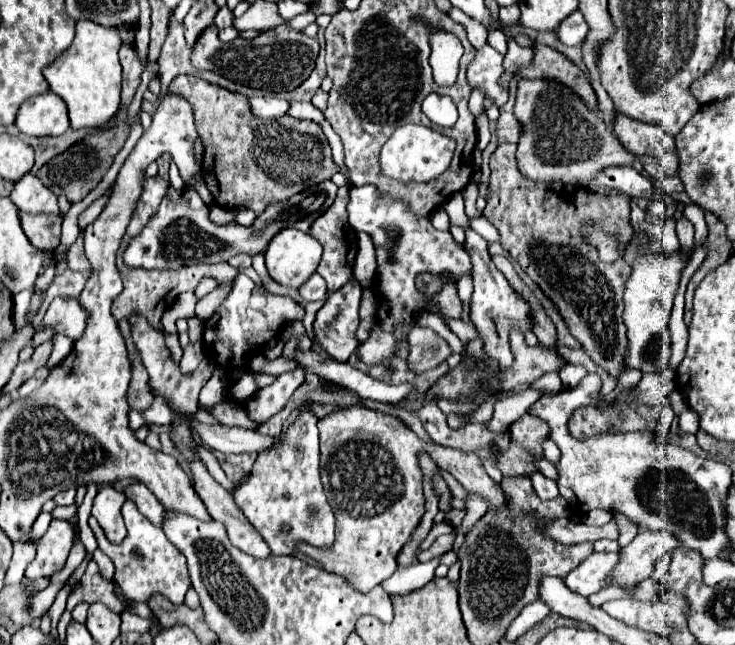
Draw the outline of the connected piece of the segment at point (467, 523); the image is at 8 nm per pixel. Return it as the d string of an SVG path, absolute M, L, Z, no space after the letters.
M469 494L467 500L465 500L465 508L467 508L467 514L465 514L463 522L455 528L457 536L471 530L471 526L489 510L489 502L483 502L483 498L477 496L477 494Z

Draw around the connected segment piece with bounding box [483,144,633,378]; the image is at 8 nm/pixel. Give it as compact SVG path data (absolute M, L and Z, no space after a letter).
M501 144L491 154L491 178L489 178L489 192L487 192L487 206L483 216L499 230L501 246L519 262L523 272L545 292L545 296L555 304L557 312L565 320L569 332L575 340L583 346L583 350L591 356L591 360L611 372L615 378L621 376L625 354L627 354L627 334L623 324L623 288L631 274L631 266L625 260L617 260L613 264L605 264L599 260L597 250L587 246L581 236L581 220L601 220L603 228L619 234L621 240L629 240L633 228L629 224L629 198L615 196L615 198L597 198L597 194L589 194L585 188L563 186L561 190L553 190L549 184L531 182L521 176L517 170L515 160L517 144Z

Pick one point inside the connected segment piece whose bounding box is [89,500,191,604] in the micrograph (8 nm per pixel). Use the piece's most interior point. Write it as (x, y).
(146, 562)

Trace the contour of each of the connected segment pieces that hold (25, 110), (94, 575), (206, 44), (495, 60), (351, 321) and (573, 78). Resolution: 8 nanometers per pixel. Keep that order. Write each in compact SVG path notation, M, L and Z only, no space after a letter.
M53 92L37 94L21 104L15 124L27 136L61 136L69 128L67 106Z
M95 560L89 562L79 588L69 596L67 610L73 610L79 602L87 602L87 604L103 602L105 606L109 606L113 612L119 612L119 614L125 610L121 600L115 596L113 582L101 577L99 566L95 564Z
M211 26L197 40L193 54L191 54L191 62L193 62L193 66L197 66L201 70L211 70L211 72L217 72L237 84L245 84L255 90L261 90L257 94L269 94L269 96L281 98L281 88L293 90L295 86L303 84L303 80L313 72L317 54L319 54L317 38L309 38L303 32L297 32L289 26L271 28L255 40L237 38L227 44L223 44L217 38L217 28Z
M485 44L477 50L473 62L467 66L467 82L471 90L481 90L485 98L501 108L509 98L509 88L499 84L503 72L503 54Z
M351 280L347 286L343 286L341 290L329 294L327 302L323 304L323 308L317 312L317 318L313 322L313 334L315 334L315 342L337 362L347 362L349 356L355 352L357 348L357 340L355 340L355 330L359 324L359 300L361 300L361 286L357 280Z
M535 44L535 58L527 68L519 68L515 72L517 78L553 78L569 88L573 88L591 110L597 108L597 96L593 94L593 88L587 80L587 76L583 74L583 70L569 62L561 52L557 52L555 48L543 46L543 44Z

